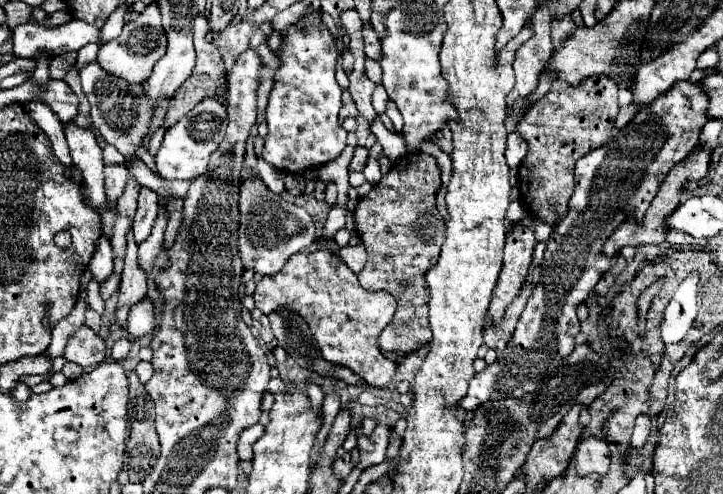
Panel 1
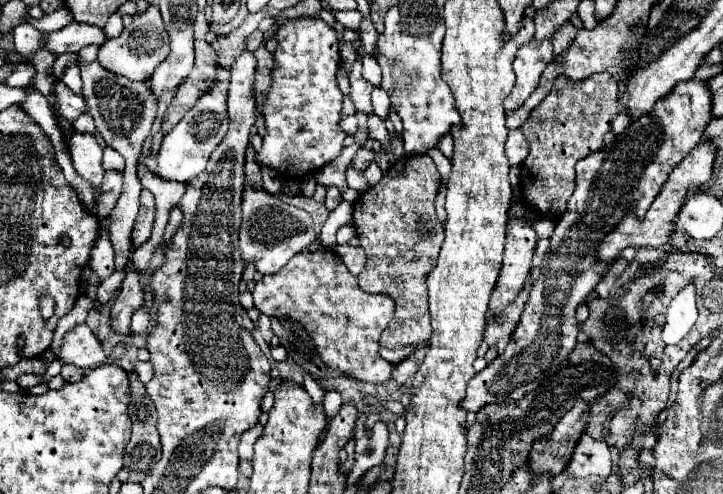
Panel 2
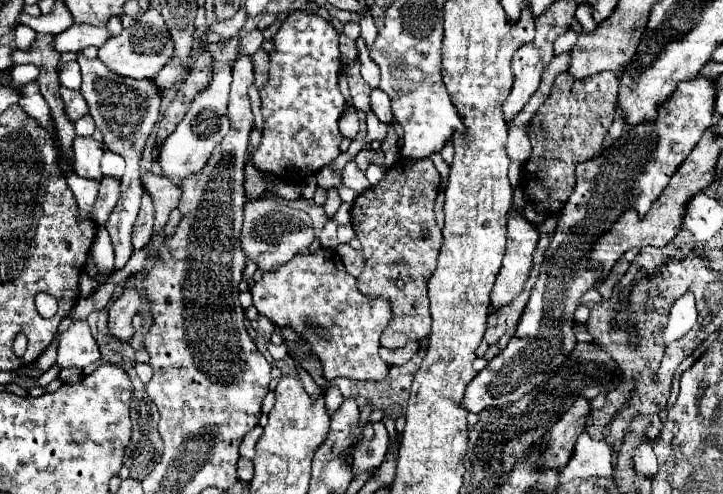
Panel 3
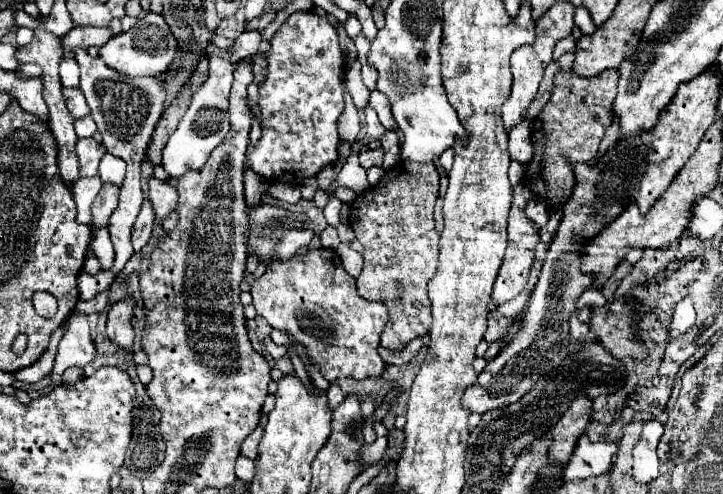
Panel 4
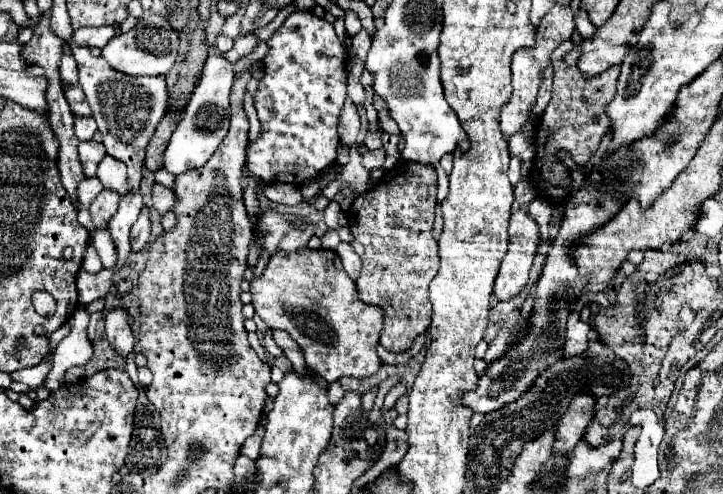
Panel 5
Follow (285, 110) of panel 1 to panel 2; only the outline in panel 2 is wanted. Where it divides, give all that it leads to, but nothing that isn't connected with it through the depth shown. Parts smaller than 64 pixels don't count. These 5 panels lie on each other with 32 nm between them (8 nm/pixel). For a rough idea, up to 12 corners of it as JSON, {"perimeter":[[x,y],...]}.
{"perimeter":[[300,16],[276,32],[254,160],[284,180],[330,164],[338,34]]}

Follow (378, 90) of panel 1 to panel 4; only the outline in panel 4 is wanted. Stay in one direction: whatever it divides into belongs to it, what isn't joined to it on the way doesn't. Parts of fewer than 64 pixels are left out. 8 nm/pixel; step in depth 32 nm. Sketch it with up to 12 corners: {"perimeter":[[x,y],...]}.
{"perimeter":[[374,90],[369,105],[378,112],[386,130],[398,130],[388,98]]}

